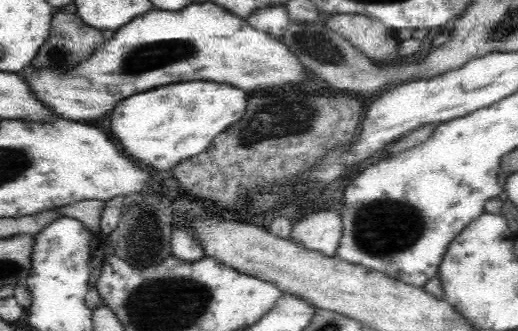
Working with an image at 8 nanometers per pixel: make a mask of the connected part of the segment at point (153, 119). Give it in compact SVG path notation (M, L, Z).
M180 82L180 84L160 85L158 88L148 89L146 92L122 99L111 112L110 124L112 124L112 134L118 138L118 142L122 142L123 154L130 156L132 160L138 160L144 166L152 166L156 170L170 170L180 160L204 152L212 140L228 128L228 124L244 116L246 104L248 104L248 94L234 86L216 82Z

